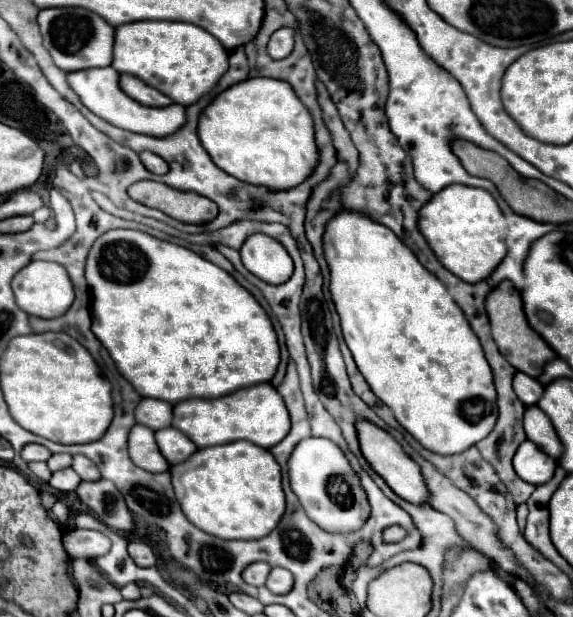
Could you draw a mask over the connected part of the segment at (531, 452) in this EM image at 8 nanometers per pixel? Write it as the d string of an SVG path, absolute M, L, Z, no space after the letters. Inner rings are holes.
M524 441L520 445L512 463L514 463L516 473L532 485L546 483L554 475L554 469L556 469L556 461L548 457L544 451L540 451L538 445L534 445L532 441Z

